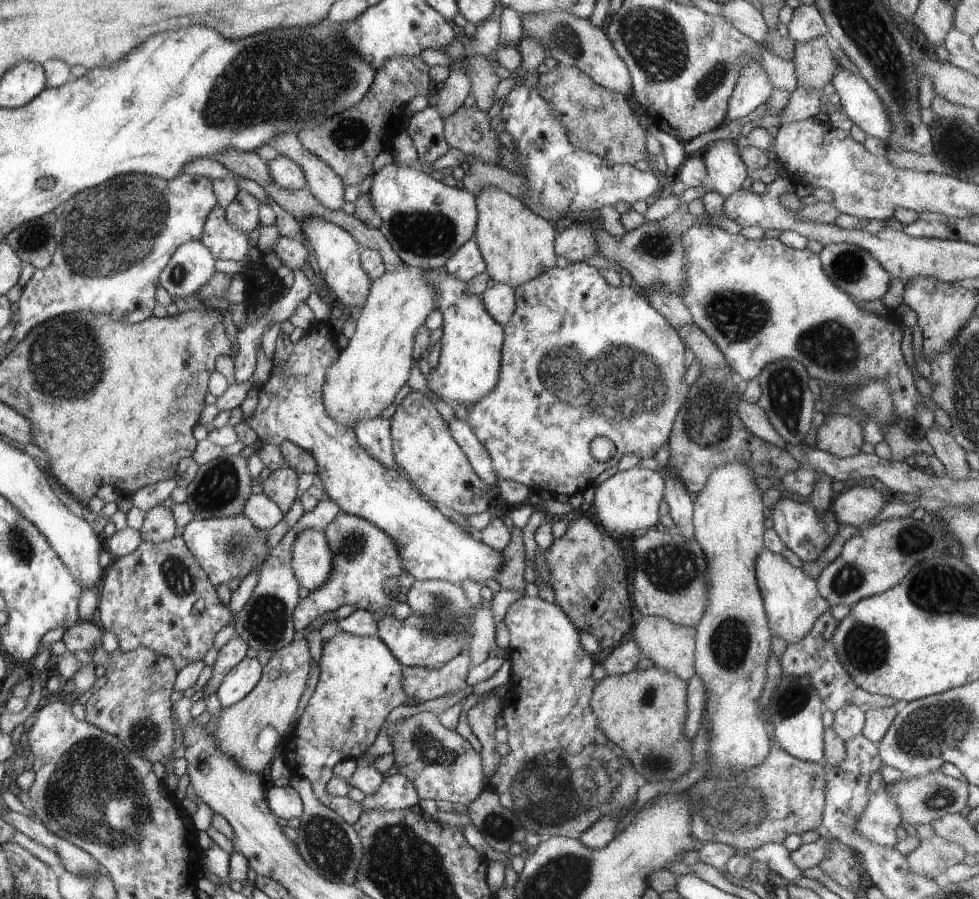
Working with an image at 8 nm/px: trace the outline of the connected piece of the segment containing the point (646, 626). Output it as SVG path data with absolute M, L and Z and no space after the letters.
M642 615L639 622L634 622L630 628L632 641L641 651L643 658L648 658L658 668L673 672L688 682L695 675L695 646L696 633L694 627L685 627L662 617Z

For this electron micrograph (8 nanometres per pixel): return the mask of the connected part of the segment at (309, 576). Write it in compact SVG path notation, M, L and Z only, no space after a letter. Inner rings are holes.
M301 530L294 541L292 554L293 571L304 588L316 590L331 577L331 552L322 531Z

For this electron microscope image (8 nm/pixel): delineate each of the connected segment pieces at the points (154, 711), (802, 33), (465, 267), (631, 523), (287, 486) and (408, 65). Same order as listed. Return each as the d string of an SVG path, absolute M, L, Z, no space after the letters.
M78 621L78 624L68 629L61 638L68 651L90 652L99 671L108 678L106 685L94 691L84 704L85 721L121 739L123 745L140 758L166 767L175 756L172 754L174 724L170 718L170 694L176 688L177 667L166 655L155 653L146 647L139 647L129 653L118 648L108 653L102 647L103 632L102 628L93 623Z
M800 5L793 10L793 17L788 28L788 38L797 45L809 43L818 37L829 37L829 28L826 26L818 7L814 5Z
M472 238L463 244L443 266L452 276L464 282L485 271L486 265L478 243Z
M637 466L621 471L602 482L595 489L592 505L596 510L598 524L613 537L627 537L636 530L648 530L660 526L658 507L665 489L664 476L659 470L640 469Z
M285 466L273 470L268 478L262 482L263 493L275 502L285 514L294 504L298 496L298 474L292 468Z
M392 57L386 61L386 64L375 72L373 84L370 85L368 92L362 97L360 102L351 106L349 109L343 110L336 116L327 118L318 126L302 128L297 132L299 141L303 147L312 154L315 154L322 162L335 170L340 176L345 186L352 184L361 184L366 176L374 173L374 159L380 152L390 150L393 145L393 138L406 130L408 122L405 113L405 104L409 103L414 96L425 96L428 93L428 84L430 84L430 66L424 62L422 57Z

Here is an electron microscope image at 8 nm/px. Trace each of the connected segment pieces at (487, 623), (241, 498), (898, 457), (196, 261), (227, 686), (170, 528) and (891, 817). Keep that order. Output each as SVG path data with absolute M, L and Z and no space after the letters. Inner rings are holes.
M481 599L475 609L473 618L473 636L469 642L469 657L471 658L468 670L488 658L492 650L496 650L495 625L492 600Z
M243 454L226 455L200 465L194 480L185 488L187 492L186 504L192 510L194 518L198 520L221 519L237 517L243 514L246 501L252 494L253 479L247 470L247 460Z
M896 424L885 428L885 441L890 446L891 458L894 461L903 461L904 458L915 457L916 454L926 454L928 458L935 456L932 445L925 438L914 440L905 429Z
M190 241L178 248L164 272L160 284L171 298L196 295L216 271L215 256L200 241Z
M244 657L226 674L216 691L222 708L228 708L252 693L263 672L264 668L256 657Z
M160 504L146 511L139 531L144 541L159 543L172 540L176 534L176 522L172 510Z
M882 788L872 794L871 801L858 819L857 831L874 844L894 847L900 840L896 828L902 824L901 814L893 797Z

